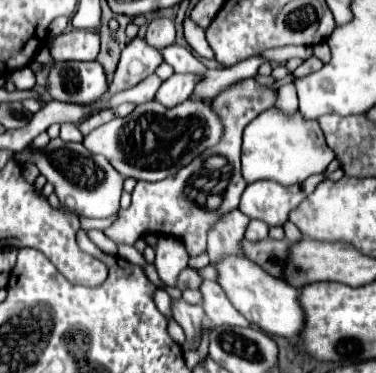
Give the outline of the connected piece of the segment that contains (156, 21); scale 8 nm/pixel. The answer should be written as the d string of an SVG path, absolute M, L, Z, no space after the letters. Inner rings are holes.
M153 17L153 21L147 27L145 41L151 47L157 47L157 49L169 47L169 43L175 41L175 25L173 25L173 21L167 19L167 17Z

